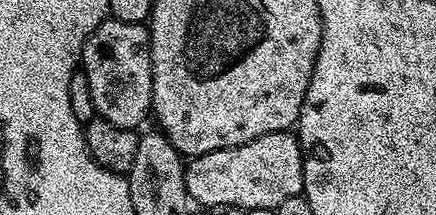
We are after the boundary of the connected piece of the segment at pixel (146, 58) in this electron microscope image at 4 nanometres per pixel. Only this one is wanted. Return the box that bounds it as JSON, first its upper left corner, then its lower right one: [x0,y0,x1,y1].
[80,19,153,130]

